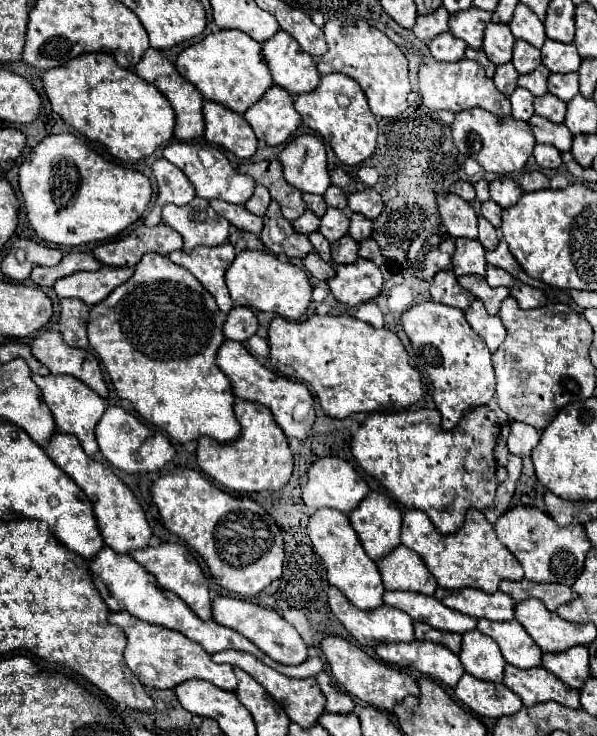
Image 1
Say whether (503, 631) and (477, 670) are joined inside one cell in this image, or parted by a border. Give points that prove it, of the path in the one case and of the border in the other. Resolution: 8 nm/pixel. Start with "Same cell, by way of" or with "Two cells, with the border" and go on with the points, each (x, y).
Two cells, with the border (477, 629), (496, 642), (507, 663)

